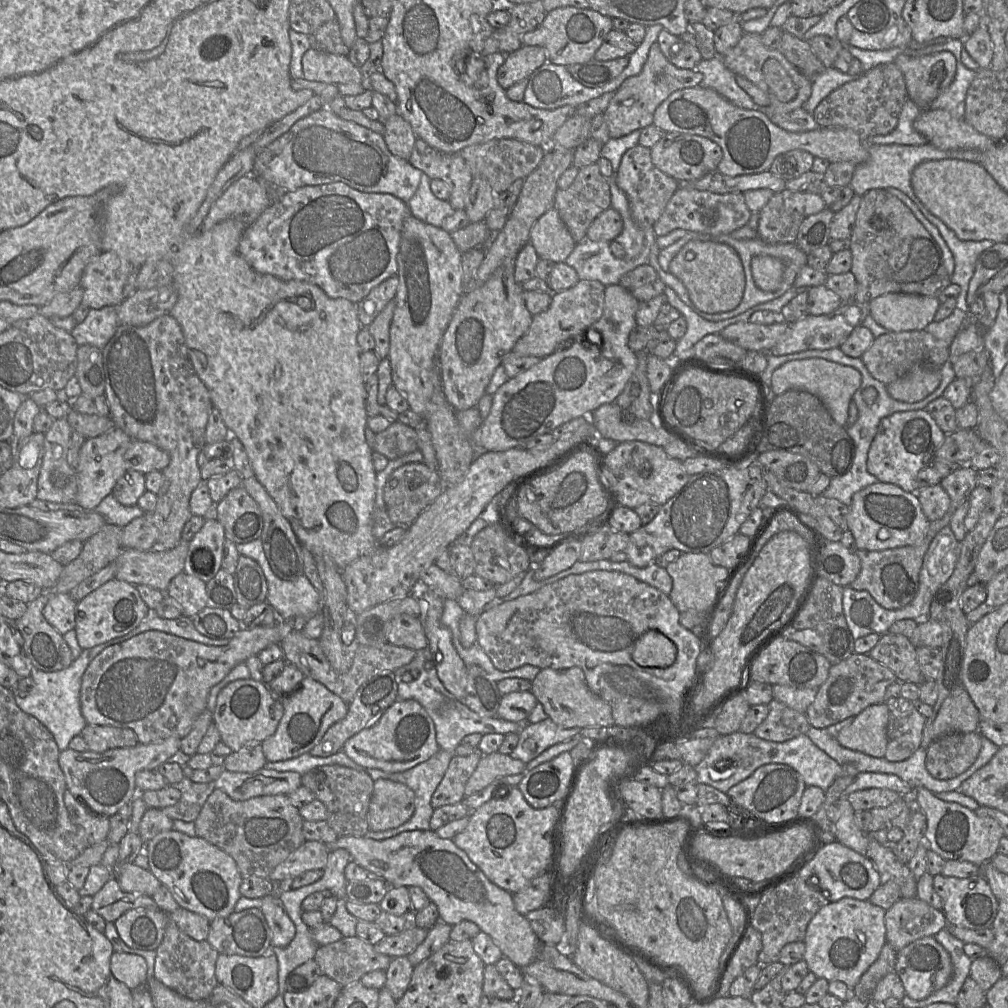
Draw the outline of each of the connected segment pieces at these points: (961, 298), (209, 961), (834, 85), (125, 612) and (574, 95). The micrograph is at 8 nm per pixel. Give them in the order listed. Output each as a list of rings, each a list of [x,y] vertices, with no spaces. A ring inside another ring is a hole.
[[[888,187],[886,190],[899,198],[912,213],[915,211],[916,213],[913,213],[914,216],[924,215],[938,228],[954,257],[955,268],[950,279],[952,283],[960,286],[960,293],[956,298],[956,306],[969,314],[970,305],[967,302],[967,292],[969,282],[975,270],[976,261],[985,250],[994,245],[994,242],[991,240],[961,240],[942,220],[934,216],[928,209],[920,211],[917,205],[904,192],[895,187]],[[904,196],[906,196],[908,200]]]
[[[167,918],[164,937],[156,951],[154,978],[177,994],[192,1001],[209,1001],[213,990],[219,985],[215,976],[215,965],[219,953],[207,941],[196,941],[184,933],[177,924]]]
[[[834,66],[825,67],[812,81],[812,92],[810,98],[803,105],[803,109],[813,113],[819,103],[826,98],[832,91],[845,84],[846,82],[858,79],[860,75],[850,75],[839,71]]]
[[[113,578],[77,602],[74,630],[78,644],[89,649],[124,636],[137,628],[150,611],[134,585]]]
[[[546,62],[527,78],[523,102],[540,109],[556,109],[565,105],[577,107],[607,92],[615,92],[621,84],[619,78],[608,86],[606,84],[601,87],[588,88],[575,80],[567,71],[566,66]]]

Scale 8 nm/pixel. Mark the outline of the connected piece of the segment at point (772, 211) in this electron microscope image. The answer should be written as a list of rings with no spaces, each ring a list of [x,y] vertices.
[[[787,188],[775,192],[757,212],[757,236],[766,243],[794,243],[804,219],[825,208],[818,194]]]

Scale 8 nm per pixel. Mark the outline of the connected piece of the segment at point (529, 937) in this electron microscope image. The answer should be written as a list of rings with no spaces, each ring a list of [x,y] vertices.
[[[413,830],[383,840],[345,836],[325,845],[328,854],[336,849],[347,850],[352,861],[362,868],[383,877],[389,887],[420,887],[429,900],[437,906],[441,921],[451,926],[462,921],[475,923],[482,932],[492,938],[503,956],[507,957],[520,969],[536,959],[542,943],[532,930],[527,918],[515,909],[513,895],[493,884],[469,859],[467,854],[455,845],[452,839],[443,839],[433,830]]]

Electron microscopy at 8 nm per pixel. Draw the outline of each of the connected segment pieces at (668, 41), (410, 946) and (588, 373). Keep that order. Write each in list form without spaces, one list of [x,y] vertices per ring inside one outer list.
[[[663,29],[656,40],[666,59],[678,68],[696,69],[703,59],[697,46],[691,45],[679,36],[675,36]]]
[[[412,923],[400,934],[385,936],[380,942],[373,945],[376,952],[391,958],[408,956],[426,938],[429,929],[422,929]]]
[[[619,284],[605,286],[603,315],[591,326],[592,337],[584,336],[580,340],[570,341],[530,369],[501,385],[492,395],[488,416],[469,438],[475,449],[500,452],[512,448],[526,448],[537,436],[551,433],[572,419],[591,415],[601,405],[614,402],[637,367],[637,353],[628,346],[628,337],[637,325],[635,314],[638,305],[639,301],[630,290]]]

